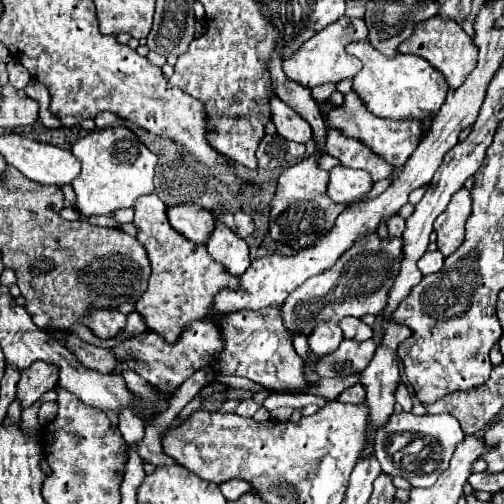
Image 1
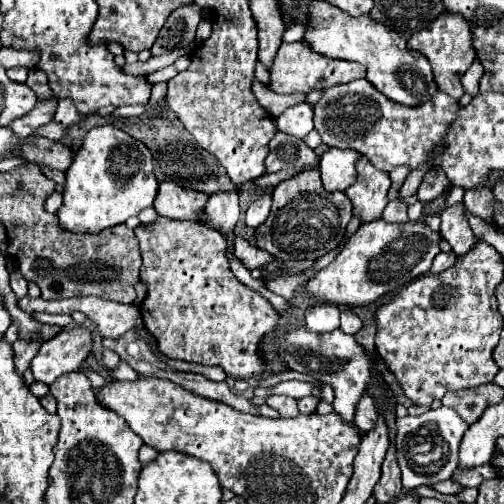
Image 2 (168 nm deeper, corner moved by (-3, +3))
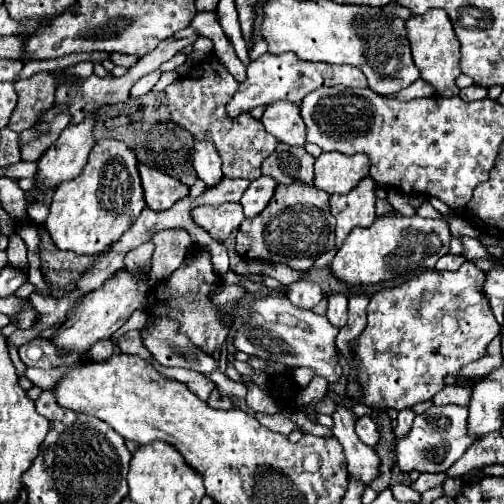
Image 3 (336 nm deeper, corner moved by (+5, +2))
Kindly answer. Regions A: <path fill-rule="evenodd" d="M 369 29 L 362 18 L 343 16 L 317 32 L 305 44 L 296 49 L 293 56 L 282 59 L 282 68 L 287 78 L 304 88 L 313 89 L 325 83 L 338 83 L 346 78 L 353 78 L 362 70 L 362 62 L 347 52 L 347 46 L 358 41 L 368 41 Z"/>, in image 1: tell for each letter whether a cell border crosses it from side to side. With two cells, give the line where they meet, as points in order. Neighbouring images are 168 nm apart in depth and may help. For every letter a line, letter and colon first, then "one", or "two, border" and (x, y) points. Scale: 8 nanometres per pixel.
A: one

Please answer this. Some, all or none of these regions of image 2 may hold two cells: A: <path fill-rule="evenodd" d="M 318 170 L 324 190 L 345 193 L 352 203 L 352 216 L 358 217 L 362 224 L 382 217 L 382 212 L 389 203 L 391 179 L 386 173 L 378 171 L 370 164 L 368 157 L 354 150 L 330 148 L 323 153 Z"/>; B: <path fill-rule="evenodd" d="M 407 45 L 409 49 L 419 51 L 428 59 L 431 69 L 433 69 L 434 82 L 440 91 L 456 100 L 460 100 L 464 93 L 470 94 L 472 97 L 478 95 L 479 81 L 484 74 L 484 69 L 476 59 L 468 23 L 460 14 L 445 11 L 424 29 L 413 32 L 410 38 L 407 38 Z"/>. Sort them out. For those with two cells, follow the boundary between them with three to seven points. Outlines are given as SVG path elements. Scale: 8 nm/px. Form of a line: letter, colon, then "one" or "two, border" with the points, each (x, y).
A: two, border (363, 156), (355, 164), (355, 181), (342, 191)
B: two, border (475, 58), (459, 79), (464, 92)

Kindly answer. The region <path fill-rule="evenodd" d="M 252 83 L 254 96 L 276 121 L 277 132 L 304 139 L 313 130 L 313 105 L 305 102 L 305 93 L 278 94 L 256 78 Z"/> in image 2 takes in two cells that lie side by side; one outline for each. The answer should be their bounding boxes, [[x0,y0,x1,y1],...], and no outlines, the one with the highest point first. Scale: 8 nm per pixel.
[[252,79,307,117],[273,103,314,139]]

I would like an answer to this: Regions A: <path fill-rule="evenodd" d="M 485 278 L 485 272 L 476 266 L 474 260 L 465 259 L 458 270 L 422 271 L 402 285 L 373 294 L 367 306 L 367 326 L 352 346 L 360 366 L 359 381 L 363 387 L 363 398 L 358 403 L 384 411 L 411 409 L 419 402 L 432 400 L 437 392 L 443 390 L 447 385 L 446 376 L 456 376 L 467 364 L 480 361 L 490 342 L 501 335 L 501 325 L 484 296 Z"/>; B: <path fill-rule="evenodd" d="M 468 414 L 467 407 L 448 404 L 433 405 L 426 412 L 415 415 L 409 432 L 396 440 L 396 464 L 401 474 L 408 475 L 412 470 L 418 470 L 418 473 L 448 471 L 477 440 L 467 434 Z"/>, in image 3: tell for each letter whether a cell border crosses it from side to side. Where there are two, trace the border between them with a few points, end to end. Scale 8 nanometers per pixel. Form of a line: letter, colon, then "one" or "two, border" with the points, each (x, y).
A: one
B: one

